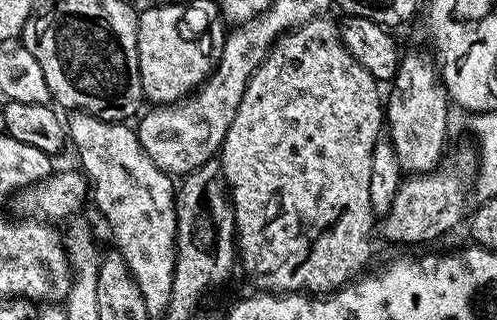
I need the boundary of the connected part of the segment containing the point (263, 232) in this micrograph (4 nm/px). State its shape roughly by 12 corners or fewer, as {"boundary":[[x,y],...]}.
{"boundary":[[319,16],[250,77],[220,165],[257,289],[370,262],[380,83]]}

